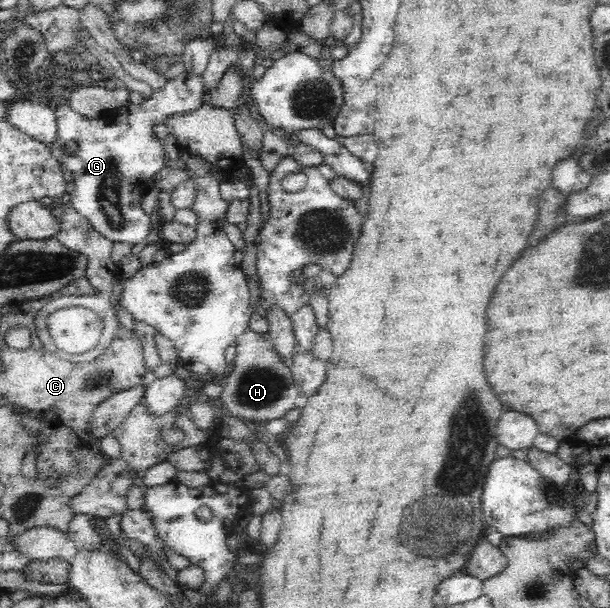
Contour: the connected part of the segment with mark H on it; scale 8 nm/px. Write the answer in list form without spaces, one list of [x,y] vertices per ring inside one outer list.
[[[249,327],[236,338],[235,348],[237,356],[233,361],[233,370],[223,380],[223,392],[220,396],[227,412],[248,423],[281,419],[295,406],[295,400],[301,395],[300,389],[294,383],[290,365],[274,350],[268,334],[255,332]]]

